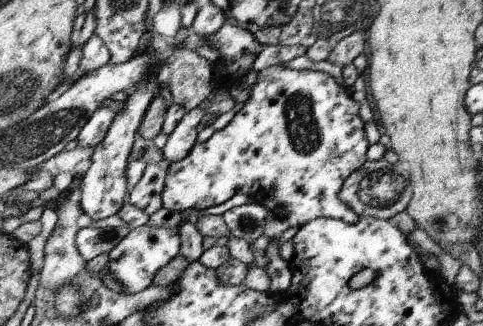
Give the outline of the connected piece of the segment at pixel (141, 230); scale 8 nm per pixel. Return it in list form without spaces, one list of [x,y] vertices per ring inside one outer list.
[[[149,225],[130,230],[124,239],[108,253],[108,266],[112,277],[124,285],[124,291],[130,294],[142,294],[152,286],[152,281],[160,269],[176,257],[180,251],[180,233],[178,227],[155,228]]]

